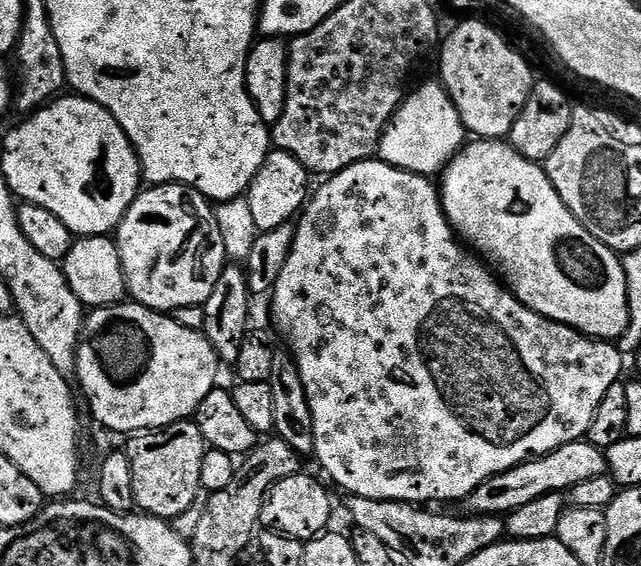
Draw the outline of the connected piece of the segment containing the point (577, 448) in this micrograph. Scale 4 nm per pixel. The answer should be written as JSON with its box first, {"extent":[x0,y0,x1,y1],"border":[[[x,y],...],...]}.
{"extent":[467,438,605,516],"border":[[[586,438],[575,440],[566,446],[555,448],[553,452],[547,452],[545,456],[533,456],[532,459],[482,482],[482,486],[468,495],[467,511],[478,516],[500,516],[518,510],[518,506],[526,506],[526,502],[534,502],[534,498],[542,498],[551,492],[567,493],[568,489],[578,486],[578,482],[598,478],[605,475],[605,472],[605,449],[594,446]]]}

